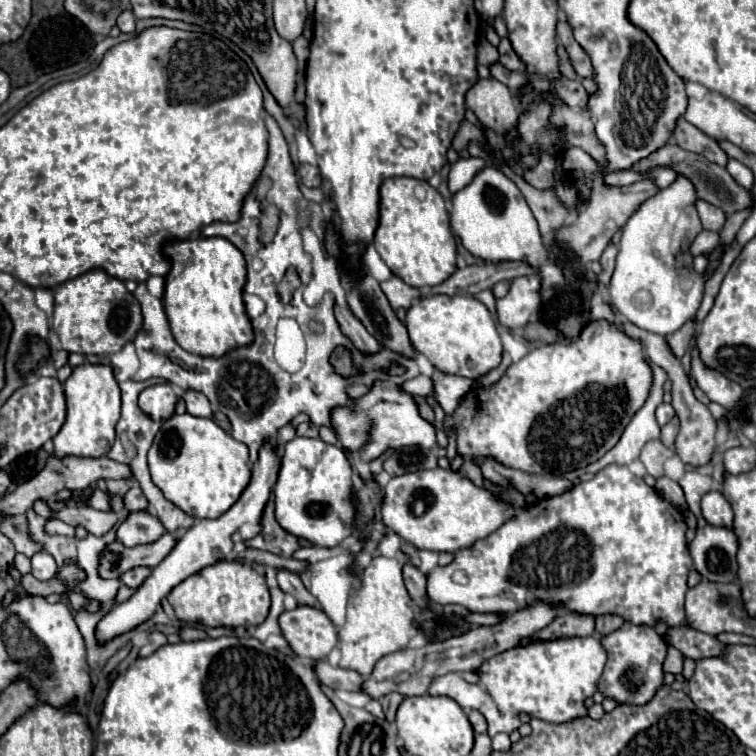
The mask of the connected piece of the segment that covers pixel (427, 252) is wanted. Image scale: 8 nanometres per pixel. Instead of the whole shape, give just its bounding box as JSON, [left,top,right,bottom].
[372,178,456,288]

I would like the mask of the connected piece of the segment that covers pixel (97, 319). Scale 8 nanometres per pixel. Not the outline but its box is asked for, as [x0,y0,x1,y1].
[52,270,142,354]

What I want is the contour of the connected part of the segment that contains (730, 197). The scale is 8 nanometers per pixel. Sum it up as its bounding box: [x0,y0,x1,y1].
[632,142,752,214]

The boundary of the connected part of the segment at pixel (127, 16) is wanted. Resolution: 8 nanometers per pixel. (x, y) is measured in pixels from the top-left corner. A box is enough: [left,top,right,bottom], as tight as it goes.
[118,10,136,32]

